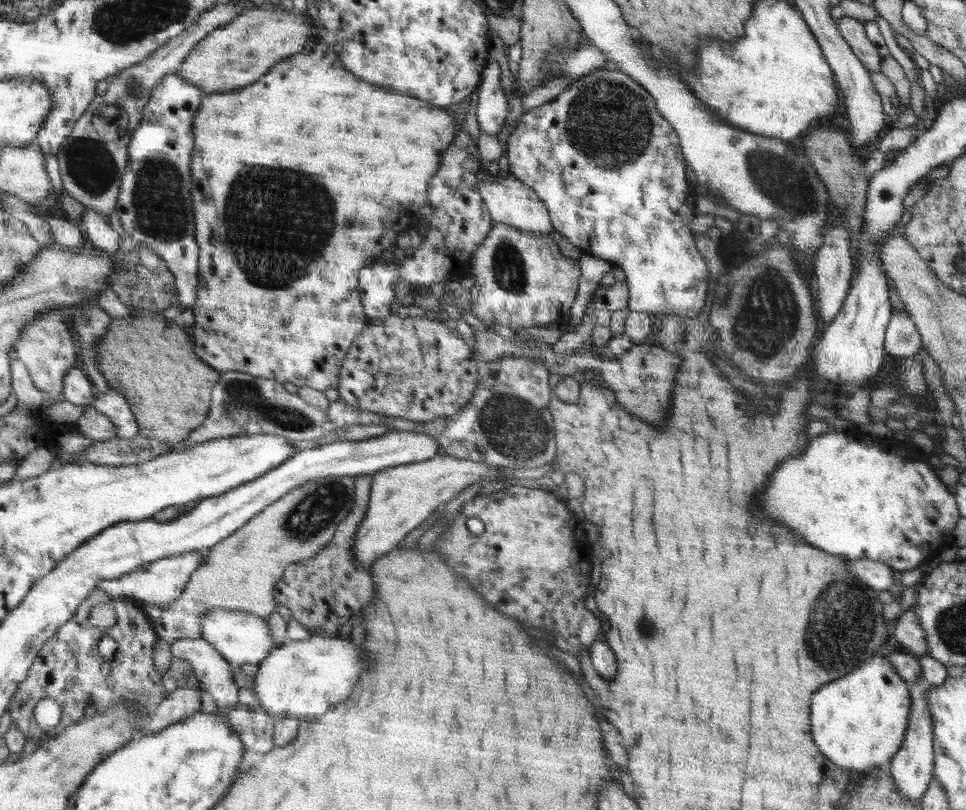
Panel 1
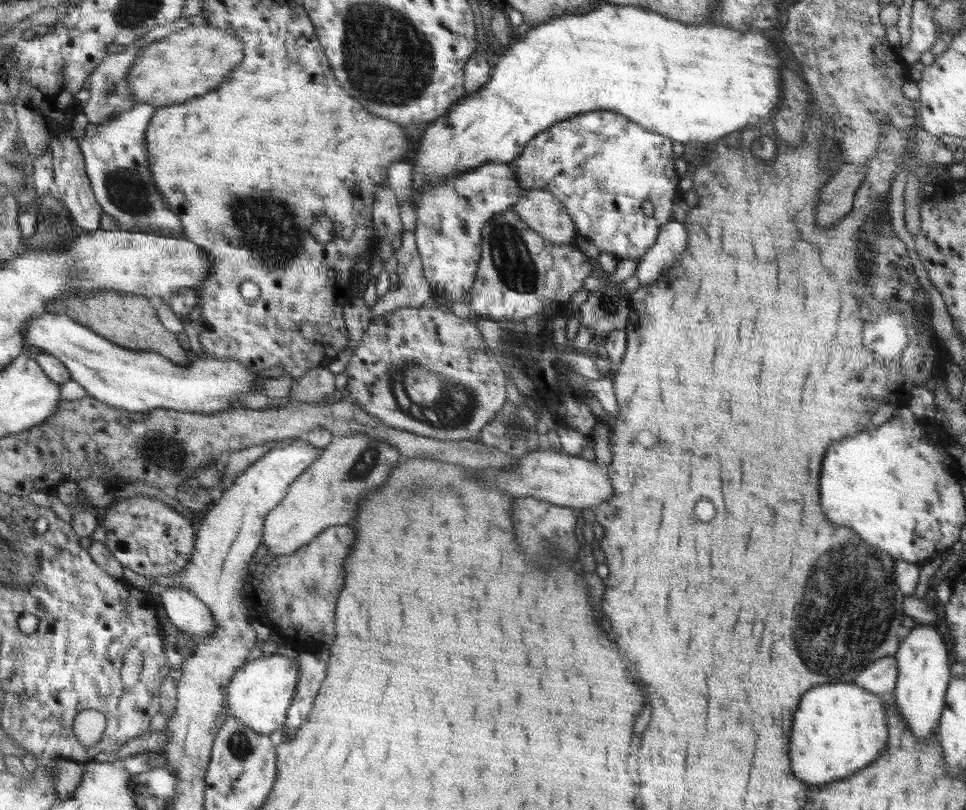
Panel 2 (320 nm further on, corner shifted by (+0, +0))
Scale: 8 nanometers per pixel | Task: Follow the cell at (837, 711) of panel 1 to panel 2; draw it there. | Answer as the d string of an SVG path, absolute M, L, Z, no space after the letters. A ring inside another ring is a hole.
M838 682L838 684L830 684L830 686L826 684L826 686L818 686L818 688L810 690L810 694L806 694L806 698L802 698L802 706L798 706L798 718L794 718L794 720L796 720L794 722L796 726L794 726L794 742L790 742L790 766L794 766L794 774L798 774L798 778L802 778L802 782L806 782L806 784L824 784L824 782L852 776L856 770L868 766L870 762L874 762L878 758L880 750L886 748L886 740L889 736L888 720L885 718L885 695L874 694L853 682Z

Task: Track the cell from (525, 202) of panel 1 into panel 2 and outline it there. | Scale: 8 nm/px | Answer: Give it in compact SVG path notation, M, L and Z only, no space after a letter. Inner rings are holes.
M532 189L524 192L521 200L514 204L512 210L518 213L534 232L554 243L574 242L575 236L578 234L575 222L563 202L550 191Z

